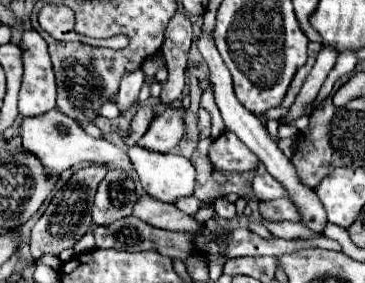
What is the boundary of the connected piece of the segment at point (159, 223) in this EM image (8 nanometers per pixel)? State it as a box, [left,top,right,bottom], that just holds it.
[133,194,203,234]

